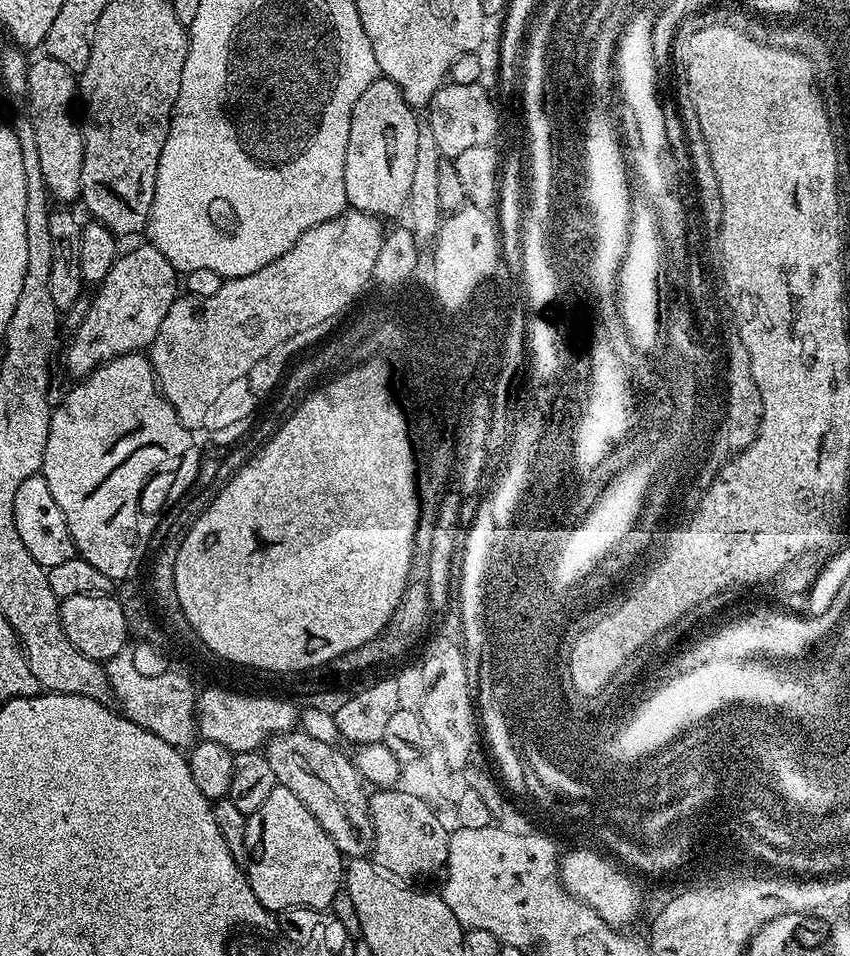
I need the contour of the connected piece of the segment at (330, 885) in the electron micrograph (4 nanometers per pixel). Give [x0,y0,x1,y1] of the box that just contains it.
[244,786,346,914]

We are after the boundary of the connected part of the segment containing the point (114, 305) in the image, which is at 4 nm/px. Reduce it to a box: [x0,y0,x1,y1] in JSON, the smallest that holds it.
[64,242,178,378]

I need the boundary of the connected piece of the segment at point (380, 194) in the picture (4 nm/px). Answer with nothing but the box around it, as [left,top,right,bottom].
[344,78,422,218]

